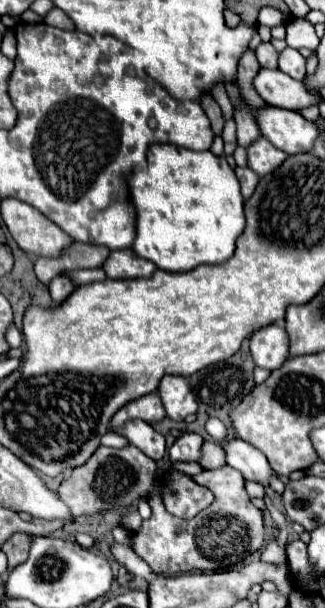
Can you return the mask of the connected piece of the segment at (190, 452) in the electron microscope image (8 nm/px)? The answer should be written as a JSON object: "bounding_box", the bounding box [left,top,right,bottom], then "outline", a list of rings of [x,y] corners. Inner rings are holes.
{"bounding_box":[168,433,204,461],"outline":[[[184,433],[170,447],[170,451],[168,451],[170,459],[172,461],[198,461],[202,443],[204,443],[204,439],[198,433]]]}

